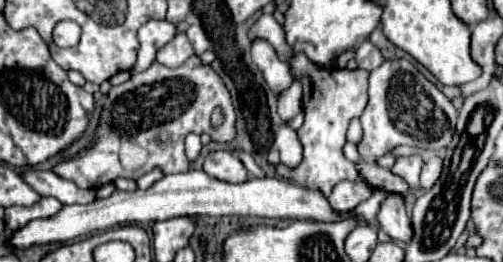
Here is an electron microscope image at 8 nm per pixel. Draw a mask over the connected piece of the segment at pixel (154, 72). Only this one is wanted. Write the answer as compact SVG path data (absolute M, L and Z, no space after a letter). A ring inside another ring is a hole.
M195 54L179 68L167 68L153 62L145 72L133 74L127 82L113 86L105 98L97 144L77 156L75 160L61 162L53 168L65 180L73 180L79 188L99 188L115 178L133 178L159 168L163 174L185 172L189 168L183 140L187 134L209 132L215 142L233 142L237 138L235 108L229 90L221 76ZM215 106L223 108L223 126L211 126L211 112Z

